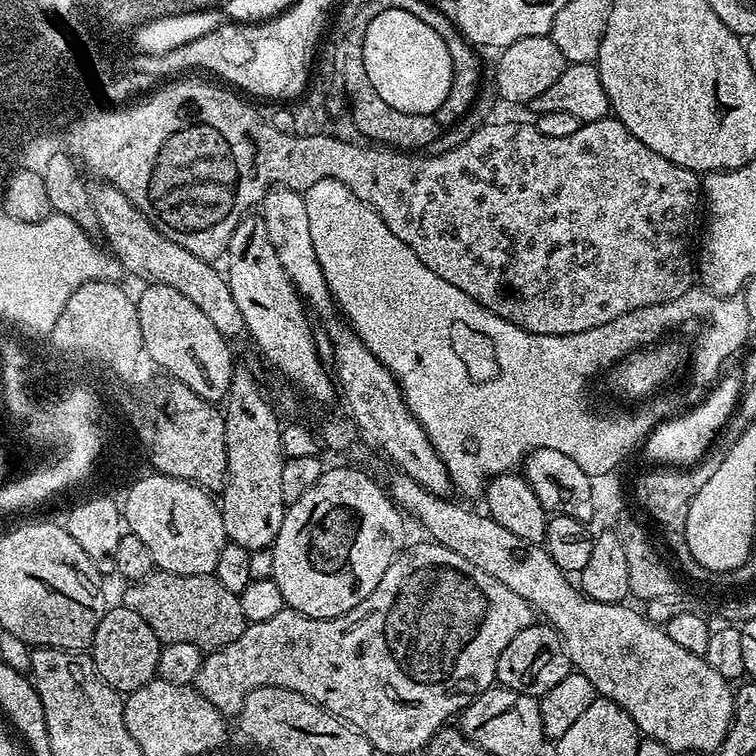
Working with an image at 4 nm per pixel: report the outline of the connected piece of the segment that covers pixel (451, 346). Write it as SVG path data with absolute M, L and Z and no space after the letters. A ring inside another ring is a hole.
M328 177L308 188L306 203L310 218L311 244L314 246L314 254L328 283L331 299L344 311L345 318L349 320L347 323L360 337L361 342L396 377L396 381L400 384L400 393L403 394L412 417L426 430L434 450L442 458L448 471L451 487L455 491L457 488L458 491L465 492L468 496L479 497L489 478L501 476L503 472L511 473L515 469L513 468L515 464L517 467L529 452L539 448L558 450L558 454L566 454L566 458L574 458L574 462L578 462L578 466L582 466L582 470L590 477L603 474L608 470L619 469L623 465L624 458L641 445L648 428L660 420L660 417L677 412L682 404L670 401L665 394L656 394L637 403L633 407L636 409L629 416L624 412L618 413L617 416L599 416L598 413L588 409L588 387L591 386L592 379L599 374L600 368L611 369L628 353L655 341L652 340L655 336L660 336L663 332L668 332L671 328L676 328L679 324L684 324L697 316L698 319L708 323L708 328L701 330L700 337L696 340L696 349L692 352L690 384L697 393L704 394L721 379L720 371L723 370L724 363L743 346L744 339L748 336L750 319L744 308L743 299L712 300L714 293L700 296L700 286L693 286L686 294L670 302L635 308L614 318L614 322L602 322L602 326L594 330L582 330L578 334L565 336L546 334L546 342L538 338L538 342L544 344L540 346L544 360L532 360L534 382L530 378L520 388L518 384L514 388L508 388L510 392L518 390L518 396L512 400L508 410L496 410L500 406L500 400L498 400L500 392L496 392L496 400L492 404L486 404L488 396L486 400L482 400L484 394L492 394L492 392L482 392L478 402L474 400L472 404L468 404L468 398L460 398L460 392L464 392L466 388L464 378L468 378L470 372L474 376L482 372L484 376L484 362L478 362L478 358L484 358L482 348L484 348L486 332L484 332L484 320L480 318L484 318L486 306L474 302L470 294L462 294L458 286L450 286L446 278L438 278L438 274L434 274L434 270L430 270L426 262L422 262L422 258L418 258L418 254L414 254L414 250L410 250L410 246L402 242L402 238L394 238L394 234L390 234L390 226L386 226L386 222L378 218L375 210L363 204L348 187L337 180ZM528 392L534 394L532 396L534 410L516 408L516 406L530 404L528 402L530 396L524 396Z

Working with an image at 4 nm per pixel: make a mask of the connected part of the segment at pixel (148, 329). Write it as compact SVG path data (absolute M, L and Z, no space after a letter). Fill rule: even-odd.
M154 283L144 287L140 296L137 295L136 310L147 359L209 403L223 401L227 397L234 371L227 337L221 334L196 303L178 290Z

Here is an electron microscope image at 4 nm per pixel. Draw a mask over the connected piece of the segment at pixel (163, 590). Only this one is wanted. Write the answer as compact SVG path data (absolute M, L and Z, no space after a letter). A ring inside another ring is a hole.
M153 570L127 587L123 607L132 608L134 614L154 630L161 645L190 642L190 646L198 646L205 653L210 653L232 644L234 638L244 633L246 621L239 595L226 590L215 574L203 576Z

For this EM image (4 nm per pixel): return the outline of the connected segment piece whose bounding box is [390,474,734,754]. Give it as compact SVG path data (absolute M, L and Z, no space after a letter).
M396 474L393 478L390 495L409 517L412 515L432 535L429 537L435 543L462 554L466 562L474 562L478 570L486 570L490 578L502 582L502 586L510 586L510 590L514 590L518 598L531 604L539 615L541 612L544 615L541 617L560 633L573 669L586 674L586 678L594 682L597 693L603 699L613 700L618 706L622 706L622 710L630 714L636 727L647 739L662 742L662 746L666 746L674 754L715 753L719 750L732 725L734 688L729 680L718 674L718 670L714 670L714 666L704 661L704 657L682 650L682 646L676 645L667 631L661 625L652 623L643 611L635 612L628 608L627 603L607 604L588 599L573 581L572 584L568 581L571 579L557 566L554 558L550 558L547 548L526 542L518 538L518 534L510 534L506 526L502 526L491 516L479 516L460 504L454 504L450 498L435 496L433 492L418 486L414 478L403 474Z

